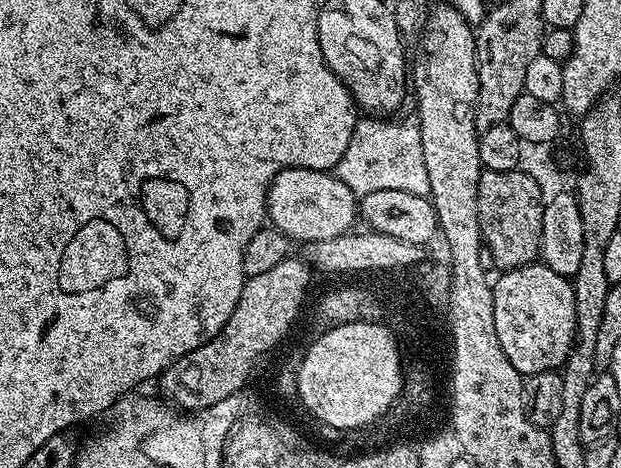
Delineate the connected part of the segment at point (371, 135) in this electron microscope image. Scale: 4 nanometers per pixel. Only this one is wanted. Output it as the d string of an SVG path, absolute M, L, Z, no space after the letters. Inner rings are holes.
M362 117L354 126L354 136L352 141L348 141L348 149L344 149L344 157L340 157L336 174L359 197L377 193L380 189L416 189L419 195L429 196L428 169L422 167L421 153L417 118L394 119L385 123L382 117ZM402 155L410 156L405 159Z

